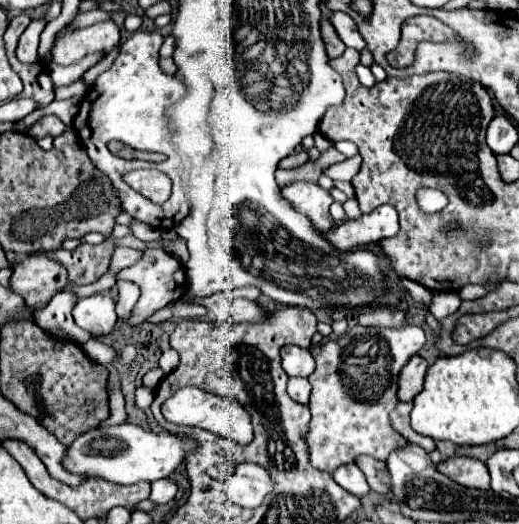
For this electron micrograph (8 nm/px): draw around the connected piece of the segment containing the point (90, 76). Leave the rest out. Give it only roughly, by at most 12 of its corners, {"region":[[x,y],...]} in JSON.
{"region":[[118,47],[108,53],[100,63],[90,67],[82,81],[90,89],[92,83],[118,55]]}

